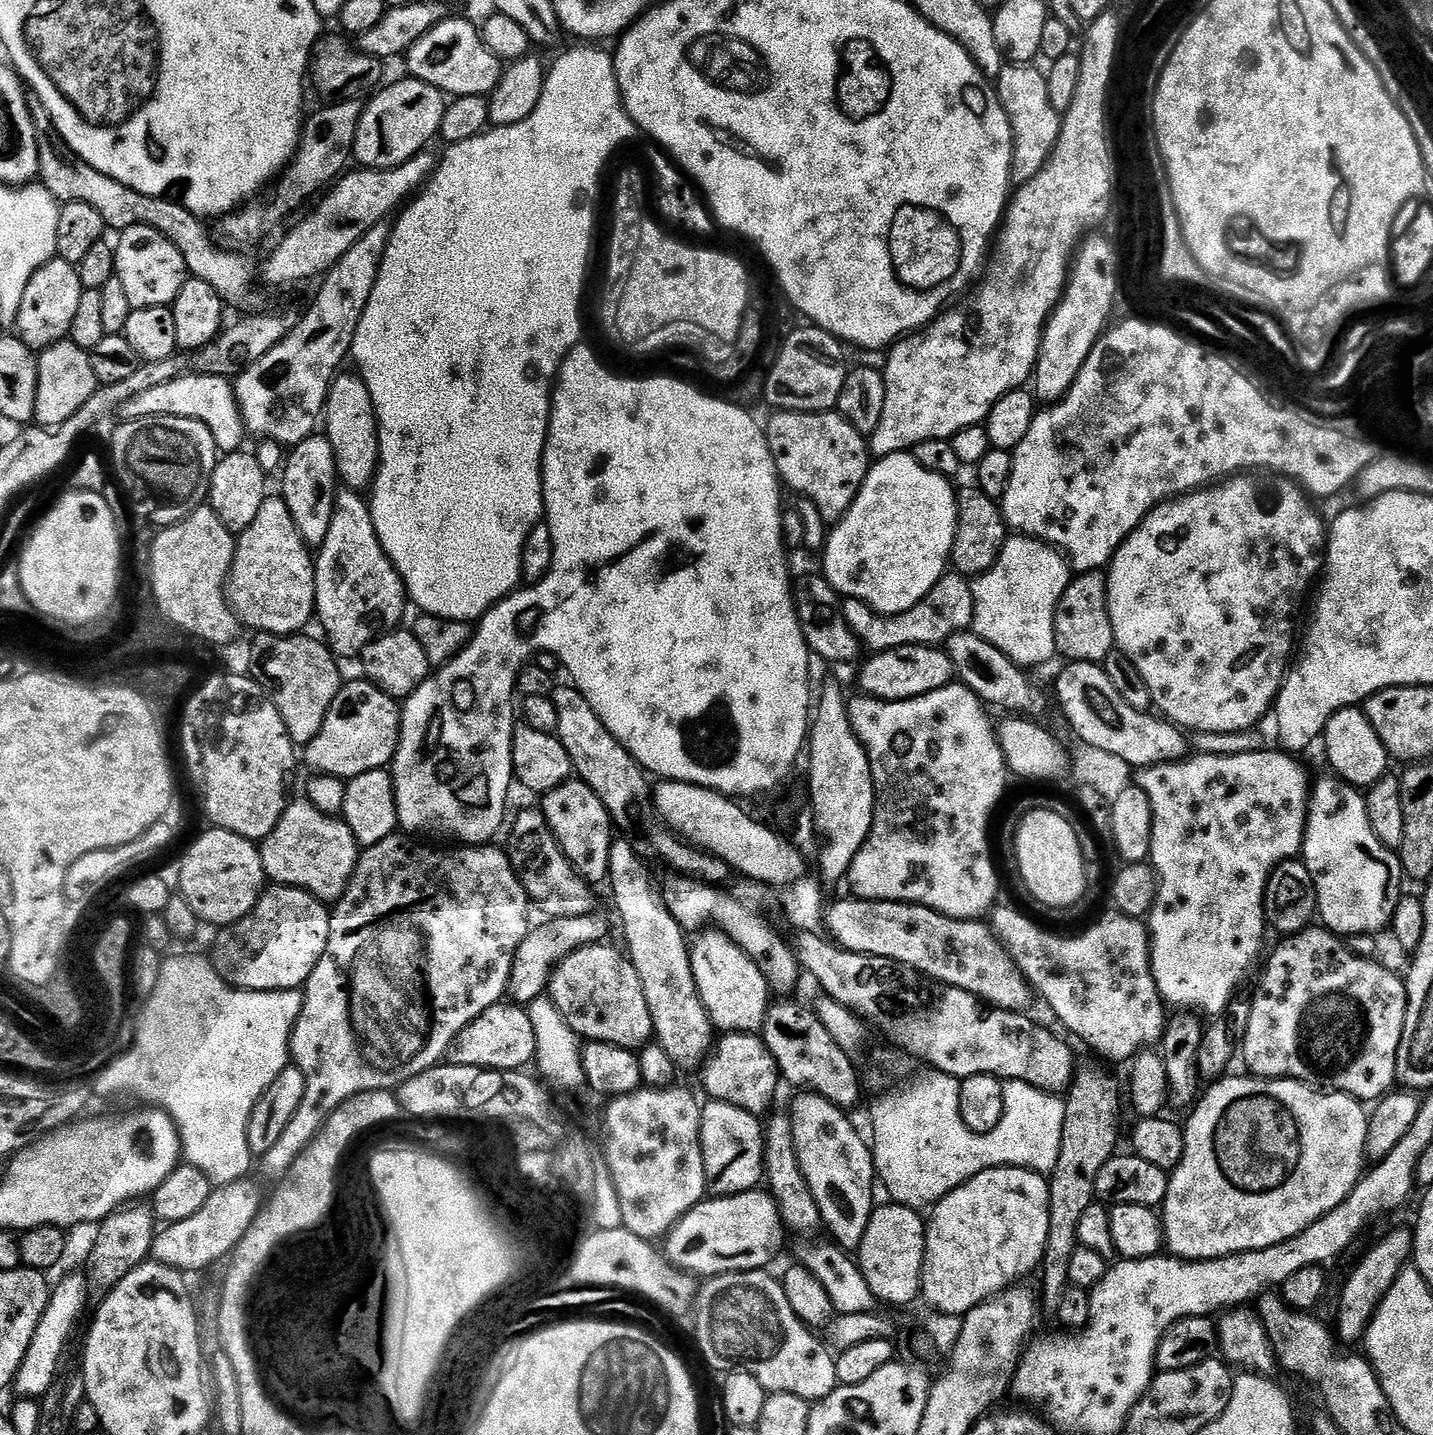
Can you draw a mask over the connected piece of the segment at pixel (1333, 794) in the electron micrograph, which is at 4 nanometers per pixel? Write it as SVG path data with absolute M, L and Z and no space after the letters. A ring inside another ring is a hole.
M1339 778L1324 780L1313 787L1308 801L1308 824L1304 827L1302 859L1310 870L1310 878L1316 887L1316 906L1323 927L1341 937L1377 934L1389 927L1392 915L1402 895L1400 857L1387 848L1374 834L1370 818L1366 814L1366 799L1351 784Z

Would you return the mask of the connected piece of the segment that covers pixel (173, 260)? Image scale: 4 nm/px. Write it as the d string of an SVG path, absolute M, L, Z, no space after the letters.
M145 224L130 226L125 232L119 233L115 241L116 277L126 289L130 297L130 306L149 308L150 306L171 306L178 298L182 286L189 280L188 267L182 254L158 230Z

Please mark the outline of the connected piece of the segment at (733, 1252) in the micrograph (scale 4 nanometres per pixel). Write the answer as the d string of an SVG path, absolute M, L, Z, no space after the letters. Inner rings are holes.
M753 1190L737 1196L705 1198L691 1208L668 1233L666 1259L681 1272L687 1272L696 1278L721 1276L731 1272L759 1272L767 1269L768 1263L779 1254L784 1236L786 1237L786 1229L780 1220L779 1206L767 1191Z

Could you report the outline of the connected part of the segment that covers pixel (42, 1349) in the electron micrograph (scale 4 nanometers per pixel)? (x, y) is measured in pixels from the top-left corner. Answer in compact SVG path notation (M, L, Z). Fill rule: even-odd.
M83 1275L68 1276L60 1285L51 1289L48 1298L48 1309L38 1322L38 1330L34 1330L34 1338L30 1342L30 1350L26 1350L26 1358L18 1370L14 1381L16 1396L20 1398L40 1398L51 1393L52 1383L56 1380L56 1370L60 1366L60 1358L72 1330L80 1314L84 1310L86 1298L90 1293L90 1285Z

